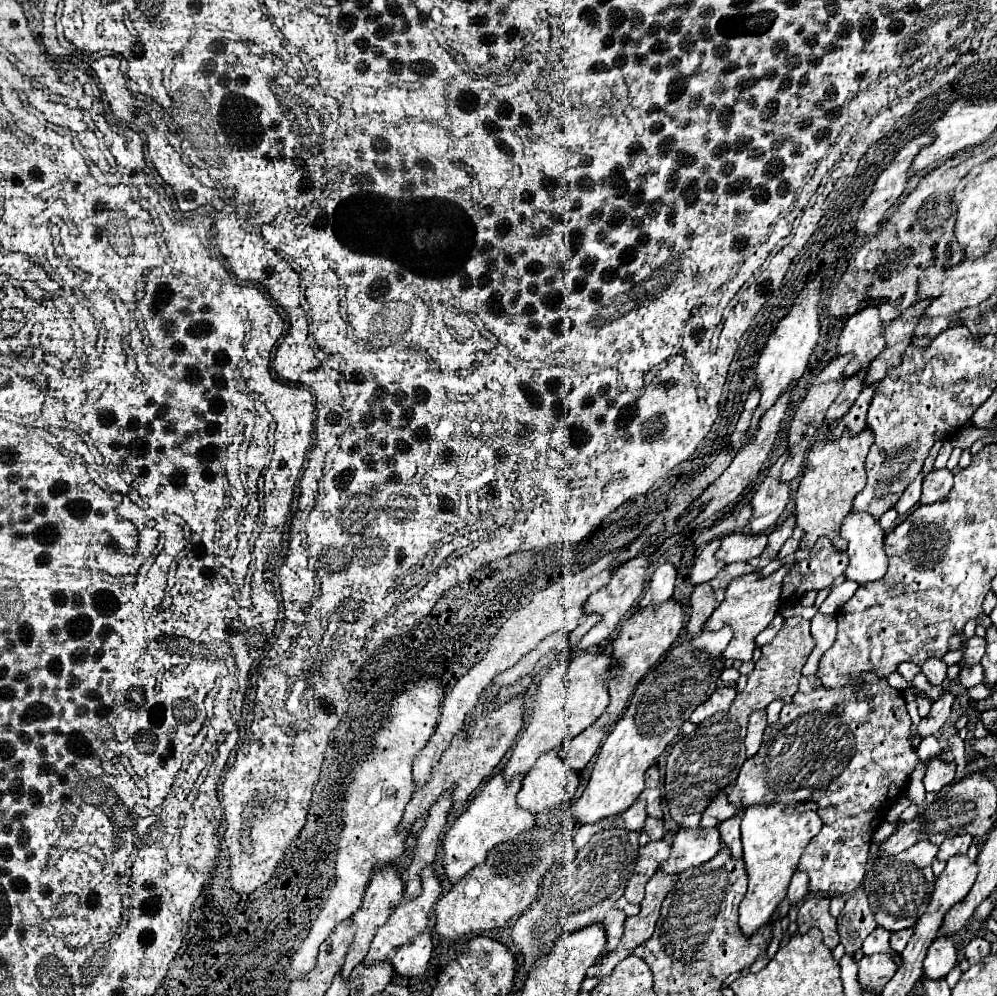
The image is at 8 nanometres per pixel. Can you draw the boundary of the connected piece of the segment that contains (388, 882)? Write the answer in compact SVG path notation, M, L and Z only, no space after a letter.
M386 866L386 868L378 870L378 872L372 876L372 882L368 884L368 888L366 888L366 892L364 892L364 904L362 904L362 908L352 916L352 924L354 924L356 932L354 932L354 940L352 940L352 944L350 944L350 948L348 948L348 954L346 954L342 972L340 972L340 976L342 976L344 980L348 980L350 972L354 970L354 966L358 966L358 964L364 960L364 956L366 956L366 952L368 952L368 948L370 948L370 942L372 942L376 930L388 922L390 912L394 910L394 906L400 904L400 900L402 900L402 890L404 890L404 880L400 878L398 870L394 870L392 866Z

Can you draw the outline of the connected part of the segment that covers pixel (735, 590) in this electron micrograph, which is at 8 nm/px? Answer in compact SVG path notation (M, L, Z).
M782 566L778 572L760 578L756 572L746 574L742 578L734 578L730 586L726 588L724 600L720 606L714 610L714 614L708 618L704 630L720 630L722 626L730 626L734 630L734 638L730 640L728 648L722 652L722 658L732 658L732 660L742 660L748 662L754 652L754 638L766 628L766 624L772 622L774 614L780 608L780 588L782 588L782 578L786 574L786 566Z

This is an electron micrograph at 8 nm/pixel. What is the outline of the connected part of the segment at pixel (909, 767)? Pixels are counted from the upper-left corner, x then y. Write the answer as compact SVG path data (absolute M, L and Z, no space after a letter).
M812 674L812 676L802 676L800 678L800 688L798 692L794 694L794 702L792 704L784 704L782 712L780 712L780 720L778 720L778 726L768 726L764 730L764 736L762 736L762 746L758 750L756 756L748 758L744 762L744 766L740 768L740 774L736 778L736 784L732 788L732 792L728 794L730 798L730 804L738 806L738 808L748 808L748 806L754 806L754 804L764 804L764 806L770 806L770 804L788 804L788 802L814 802L818 806L818 814L822 818L822 830L818 834L818 838L812 838L806 852L802 854L800 862L798 862L798 870L806 872L810 882L808 882L808 888L812 892L828 892L828 894L838 894L838 896L850 896L862 882L864 874L866 874L866 862L868 862L868 848L870 848L870 838L872 834L876 832L876 828L884 822L886 818L886 812L892 808L892 804L902 796L902 792L906 790L908 786L908 780L912 778L912 772L918 768L920 760L918 760L918 754L916 754L916 748L912 746L910 742L910 730L912 730L912 720L906 712L906 700L904 700L904 694L896 688L892 688L886 678L878 678L876 674L860 674L858 680L850 680L846 686L838 688L838 690L830 690L830 688L824 688L820 684L820 680Z

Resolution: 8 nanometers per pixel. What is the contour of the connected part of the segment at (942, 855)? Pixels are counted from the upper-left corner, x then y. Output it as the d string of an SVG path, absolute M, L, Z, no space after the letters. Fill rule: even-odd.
M970 834L954 836L954 838L946 838L946 840L940 844L938 860L948 860L948 858L952 858L952 856L956 856L956 854L966 854L970 842L972 842Z

